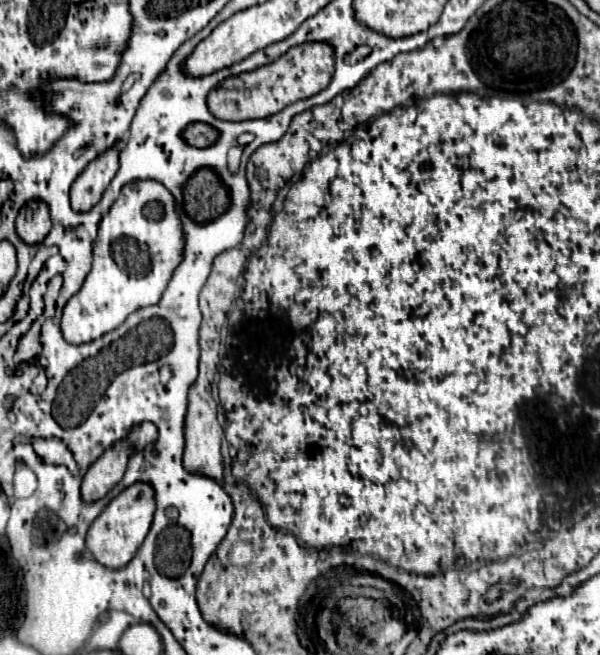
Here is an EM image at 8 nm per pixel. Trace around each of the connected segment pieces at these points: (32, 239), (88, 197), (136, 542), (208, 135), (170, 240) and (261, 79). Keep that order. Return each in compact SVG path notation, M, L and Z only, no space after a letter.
M30 201L16 217L16 231L28 245L40 243L50 233L50 209L44 201Z
M116 141L96 159L92 159L86 169L76 177L70 189L70 201L74 211L92 209L106 191L108 183L114 179L120 167L120 151L124 149L124 141Z
M136 481L130 487L126 487L120 495L116 495L104 507L104 511L94 519L94 523L90 525L88 535L86 535L86 545L92 551L92 555L96 557L96 561L100 561L102 565L108 565L112 569L124 567L134 557L134 553L142 545L144 537L148 535L154 511L156 511L156 493L150 483Z
M192 123L192 125L188 125L184 129L182 137L192 147L208 147L208 145L212 145L216 141L218 133L206 123Z
M152 179L124 185L108 215L98 223L98 235L92 249L92 269L86 275L82 289L62 311L60 325L64 339L72 345L94 341L120 327L136 309L158 303L172 271L182 261L182 247L180 219L168 189Z
M302 43L292 47L288 53L278 57L276 61L242 73L240 79L244 81L244 89L212 89L208 93L208 109L216 119L222 121L246 121L246 119L260 119L270 117L282 111L286 105L296 103L300 99L308 99L320 93L334 73L334 53L330 45L324 43Z

